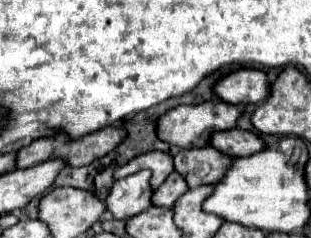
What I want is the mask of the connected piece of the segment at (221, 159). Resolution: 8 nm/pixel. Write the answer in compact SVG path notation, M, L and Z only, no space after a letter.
M213 146L179 150L173 160L175 170L187 180L189 188L217 184L217 180L221 180L221 176L225 176L225 172L229 170L229 164L233 164L231 156L219 152Z

